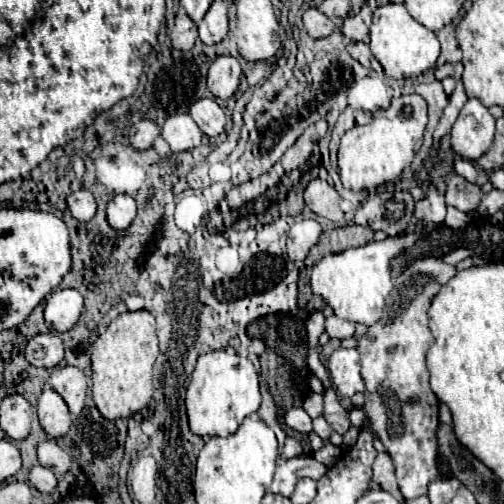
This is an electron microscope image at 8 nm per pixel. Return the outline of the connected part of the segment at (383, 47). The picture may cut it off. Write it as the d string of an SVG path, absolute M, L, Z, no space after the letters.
M385 4L373 12L369 46L373 56L381 62L385 74L395 80L415 78L433 68L439 58L439 40L435 32L413 20L403 4Z

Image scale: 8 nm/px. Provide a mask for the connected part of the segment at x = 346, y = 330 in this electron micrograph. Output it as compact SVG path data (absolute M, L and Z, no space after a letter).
M329 316L325 320L325 332L331 338L337 338L337 340L351 338L353 332L355 332L355 322L349 322L349 320L343 320L343 318L337 318L337 316Z

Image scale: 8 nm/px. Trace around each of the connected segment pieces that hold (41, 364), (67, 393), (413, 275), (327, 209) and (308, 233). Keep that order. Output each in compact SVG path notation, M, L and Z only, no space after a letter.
M35 334L25 346L25 358L37 368L53 368L63 360L63 340L49 334Z
M57 366L51 372L49 378L51 386L59 396L67 402L69 412L73 416L79 416L85 408L85 394L87 394L87 382L85 374L77 366Z
M441 258L415 260L395 280L395 288L391 290L391 296L387 296L387 304L383 308L381 320L369 326L367 334L357 344L357 352L361 354L361 376L365 382L365 398L367 398L363 408L371 422L373 432L379 436L379 440L383 442L385 450L389 452L395 464L397 484L399 484L403 498L417 498L417 496L427 494L429 482L433 482L439 476L437 436L435 436L437 424L439 424L439 400L429 388L429 370L425 366L425 354L429 346L435 342L429 330L427 310L431 306L431 300L437 296L439 288L447 284L451 276L455 276L455 272L457 268L451 264L445 264Z
M315 178L305 188L305 204L309 210L313 210L317 216L323 216L331 222L341 222L343 212L339 208L341 196L335 192L333 186L329 186L325 180Z
M301 220L295 222L289 230L289 238L287 238L287 252L289 252L289 260L295 266L303 266L303 260L307 258L309 250L313 244L317 244L321 234L321 226L317 220Z

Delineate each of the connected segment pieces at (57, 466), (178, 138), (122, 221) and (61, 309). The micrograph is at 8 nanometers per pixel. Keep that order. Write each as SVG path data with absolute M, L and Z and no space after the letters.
M53 438L39 442L37 456L39 456L39 464L51 468L57 476L65 474L71 468L71 456Z
M173 114L165 120L161 128L161 136L171 146L173 152L183 152L201 144L199 126L191 120L189 114Z
M117 194L107 204L107 222L115 230L125 230L133 222L135 212L137 212L135 200L129 194Z
M57 290L49 294L45 304L45 324L51 330L71 330L83 312L83 298L77 290Z

